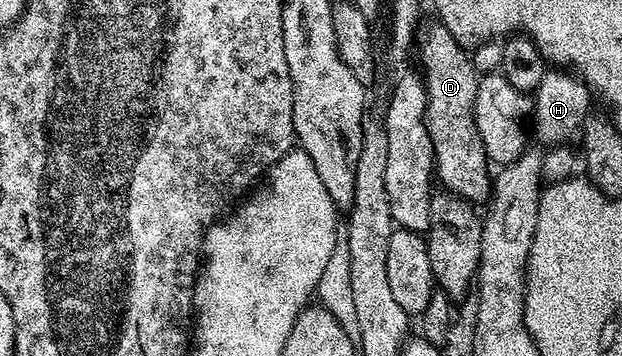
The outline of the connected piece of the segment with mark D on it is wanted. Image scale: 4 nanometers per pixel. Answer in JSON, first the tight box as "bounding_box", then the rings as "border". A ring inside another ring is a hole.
{"bounding_box":[413,18,492,202],"border":[[[437,18],[421,21],[415,30],[413,43],[416,52],[418,50],[421,75],[426,85],[426,122],[434,147],[433,171],[438,180],[442,179],[441,187],[445,191],[469,202],[489,201],[492,168],[486,159],[484,142],[480,142],[480,130],[476,130],[474,103],[480,76],[475,71],[471,53],[462,48],[452,34],[448,34],[448,26]]]}

